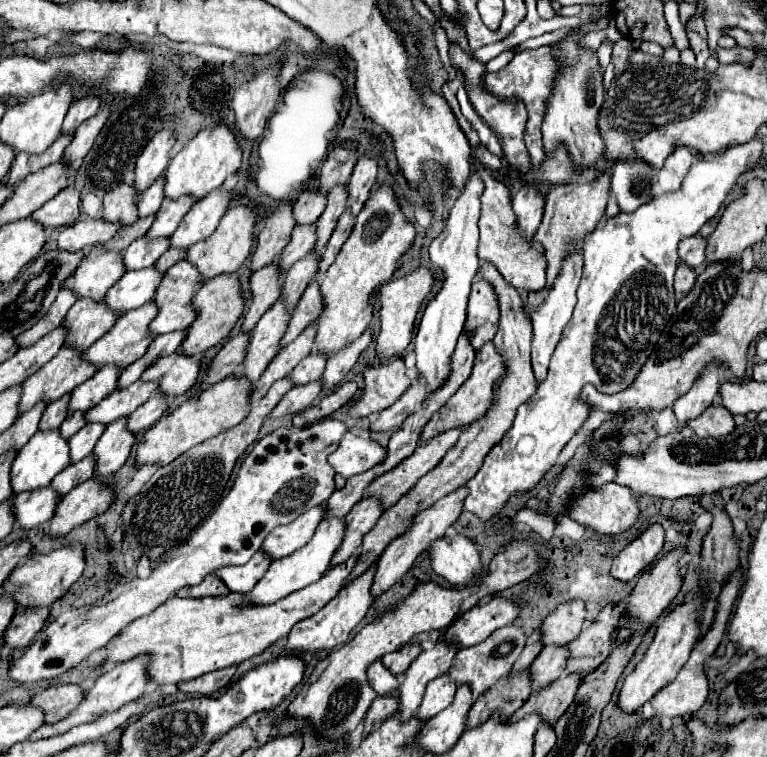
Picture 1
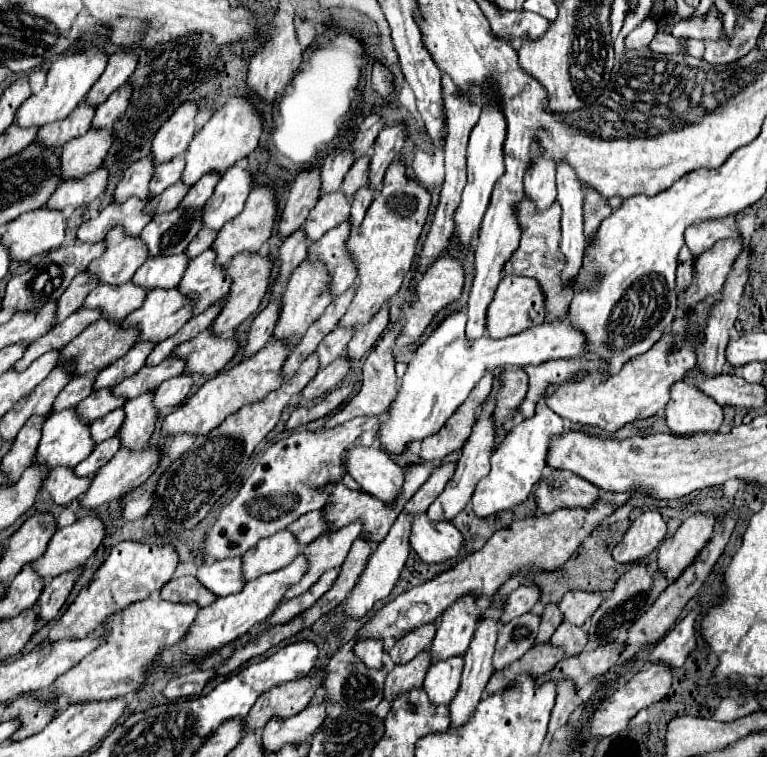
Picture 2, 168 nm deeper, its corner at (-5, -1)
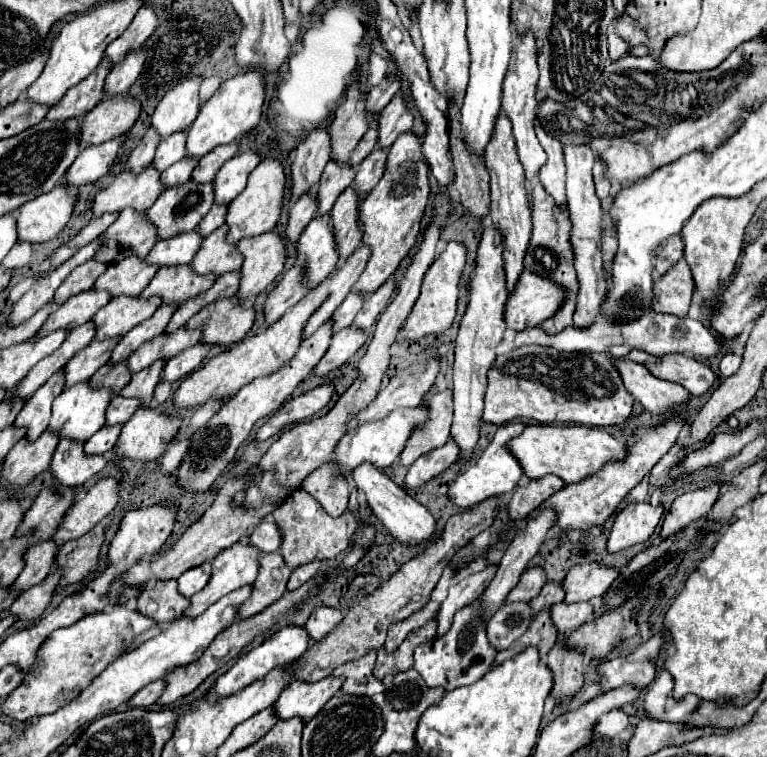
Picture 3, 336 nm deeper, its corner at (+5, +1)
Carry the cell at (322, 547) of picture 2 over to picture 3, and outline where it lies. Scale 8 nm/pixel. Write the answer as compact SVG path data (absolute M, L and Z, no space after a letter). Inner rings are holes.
M279 551L269 553L267 557L261 557L259 561L259 575L253 583L251 597L239 607L239 617L253 617L261 613L267 605L275 603L285 593L287 577L291 575L291 569L283 565L283 557L279 557ZM271 569L281 569L281 579L277 581L271 573Z

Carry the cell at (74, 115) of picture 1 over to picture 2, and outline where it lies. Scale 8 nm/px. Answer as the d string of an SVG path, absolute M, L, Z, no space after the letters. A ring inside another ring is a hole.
M113 53L109 57L109 63L103 71L103 75L99 77L99 81L91 87L91 91L85 97L85 103L99 107L101 103L105 103L105 99L119 89L121 85L127 83L127 79L131 77L131 73L135 71L137 59L133 53Z

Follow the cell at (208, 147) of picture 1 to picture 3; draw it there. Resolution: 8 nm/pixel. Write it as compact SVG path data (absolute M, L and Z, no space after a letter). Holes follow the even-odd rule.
M257 69L239 73L223 81L221 87L213 93L213 97L201 105L197 119L187 131L187 155L203 157L217 145L237 141L241 135L245 135L259 123L263 101L265 101L265 79L263 73Z

